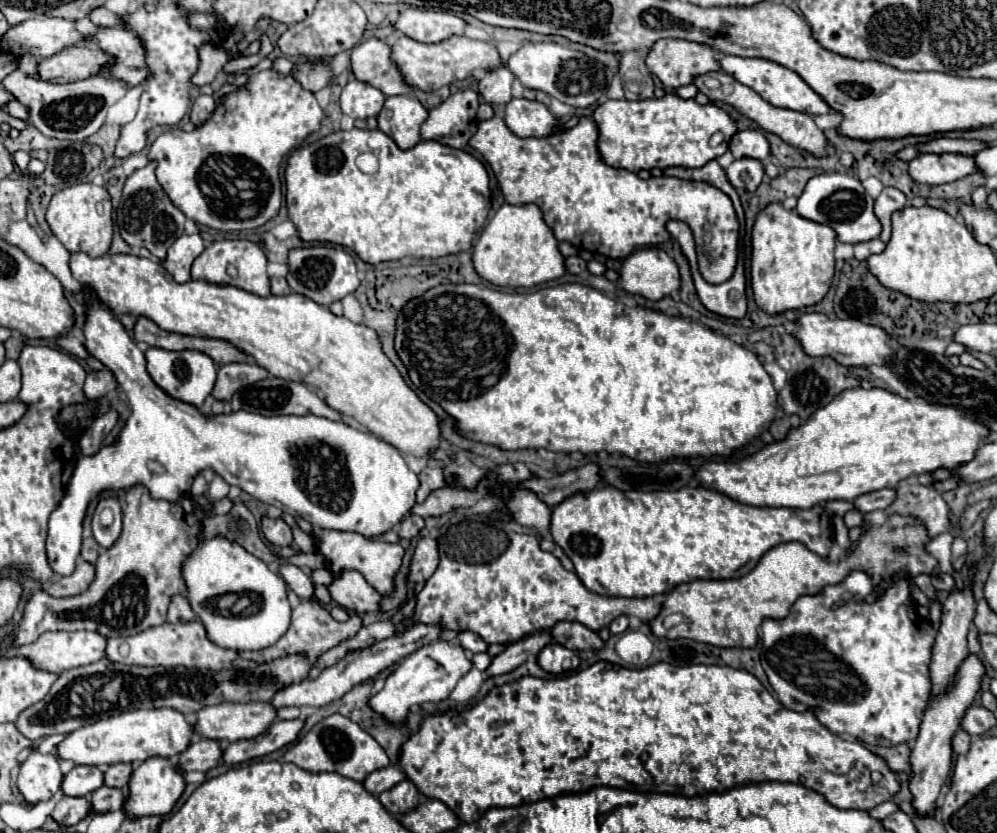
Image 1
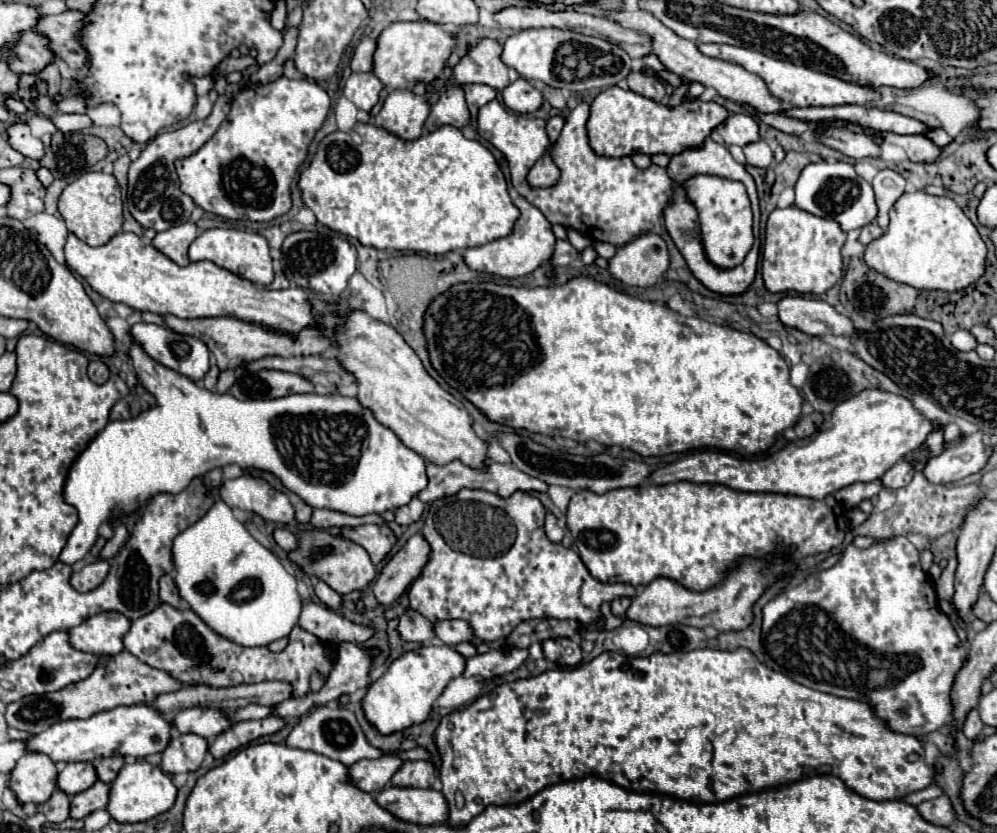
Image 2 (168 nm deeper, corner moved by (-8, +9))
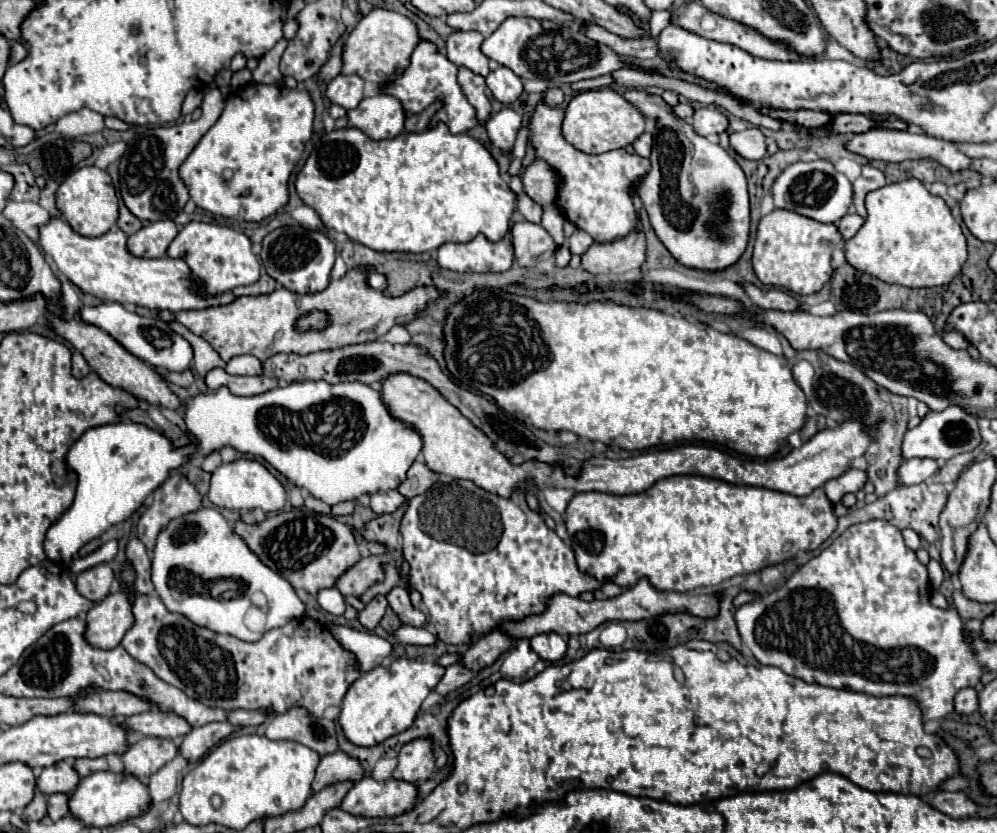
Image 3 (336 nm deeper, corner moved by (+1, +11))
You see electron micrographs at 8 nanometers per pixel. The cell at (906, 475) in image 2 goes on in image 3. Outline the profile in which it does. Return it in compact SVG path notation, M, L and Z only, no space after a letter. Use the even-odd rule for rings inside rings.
M947 408L943 412L929 412L917 428L907 430L901 456L903 460L919 456L919 458L935 458L939 462L945 462L961 452L975 450L979 442L981 442L981 436L977 428L977 418L969 416L967 412L961 412L961 408Z

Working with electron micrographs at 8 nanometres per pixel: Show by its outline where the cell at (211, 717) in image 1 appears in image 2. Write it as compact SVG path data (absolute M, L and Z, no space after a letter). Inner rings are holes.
M186 708L172 718L172 728L176 728L180 734L198 734L210 742L220 732L230 728L230 720L222 710Z

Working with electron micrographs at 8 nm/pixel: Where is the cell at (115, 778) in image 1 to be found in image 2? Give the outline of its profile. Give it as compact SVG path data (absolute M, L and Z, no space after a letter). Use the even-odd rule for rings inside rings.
M110 756L110 758L98 760L94 768L96 768L98 780L110 784L110 782L116 778L116 774L118 774L118 770L120 770L122 766L124 766L124 758L122 758L122 756Z

